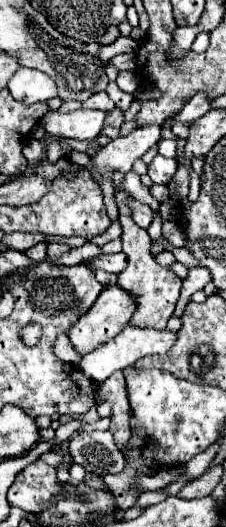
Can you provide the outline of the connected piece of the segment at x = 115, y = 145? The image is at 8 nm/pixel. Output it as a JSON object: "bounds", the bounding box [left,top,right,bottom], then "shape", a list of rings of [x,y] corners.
{"bounds":[92,126,160,220],"shape":[[[160,126],[136,128],[126,136],[110,140],[106,146],[100,146],[98,154],[92,156],[92,178],[104,194],[104,204],[110,220],[119,218],[118,207],[114,200],[114,172],[130,172],[132,164],[142,158],[154,144],[160,140]]]}

